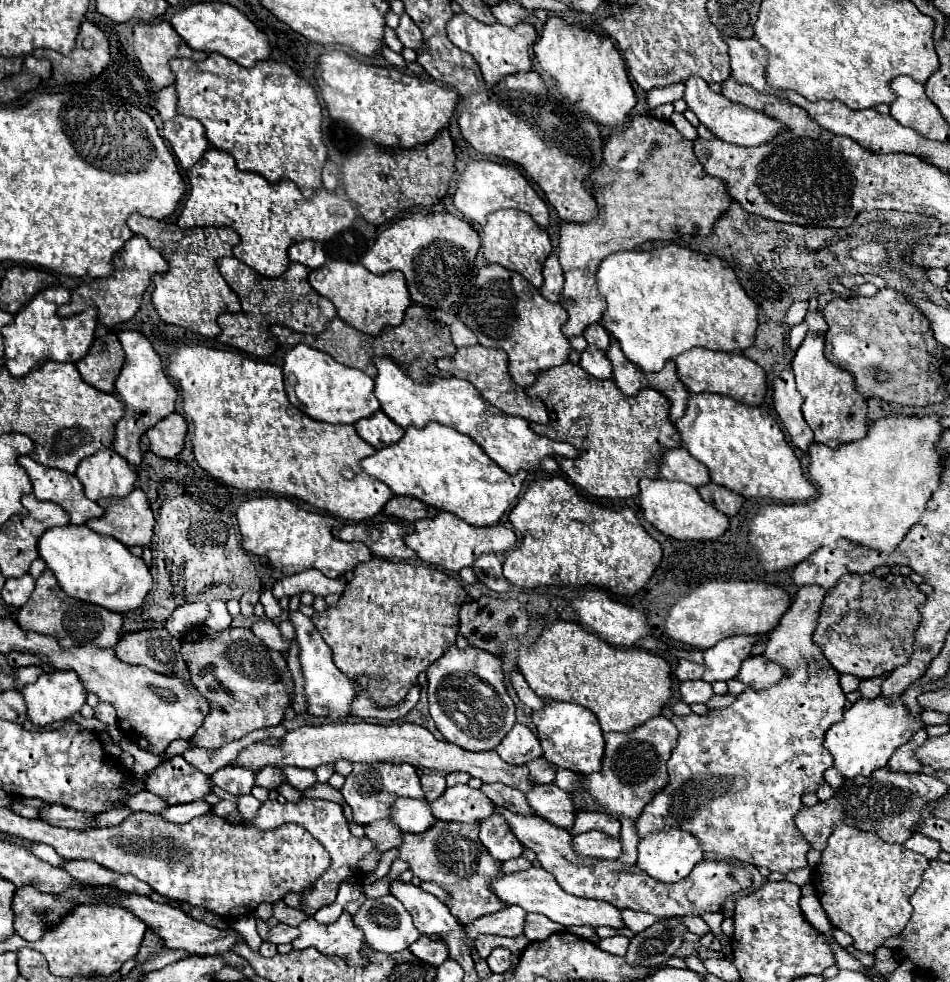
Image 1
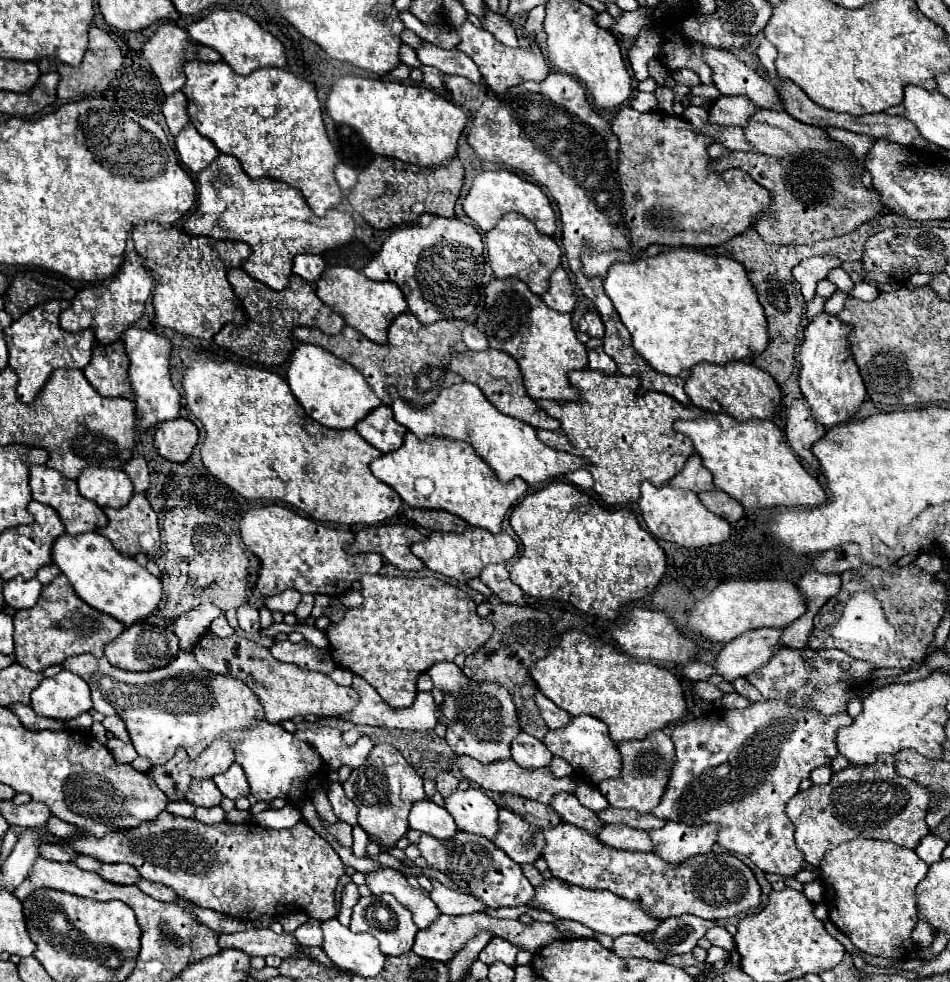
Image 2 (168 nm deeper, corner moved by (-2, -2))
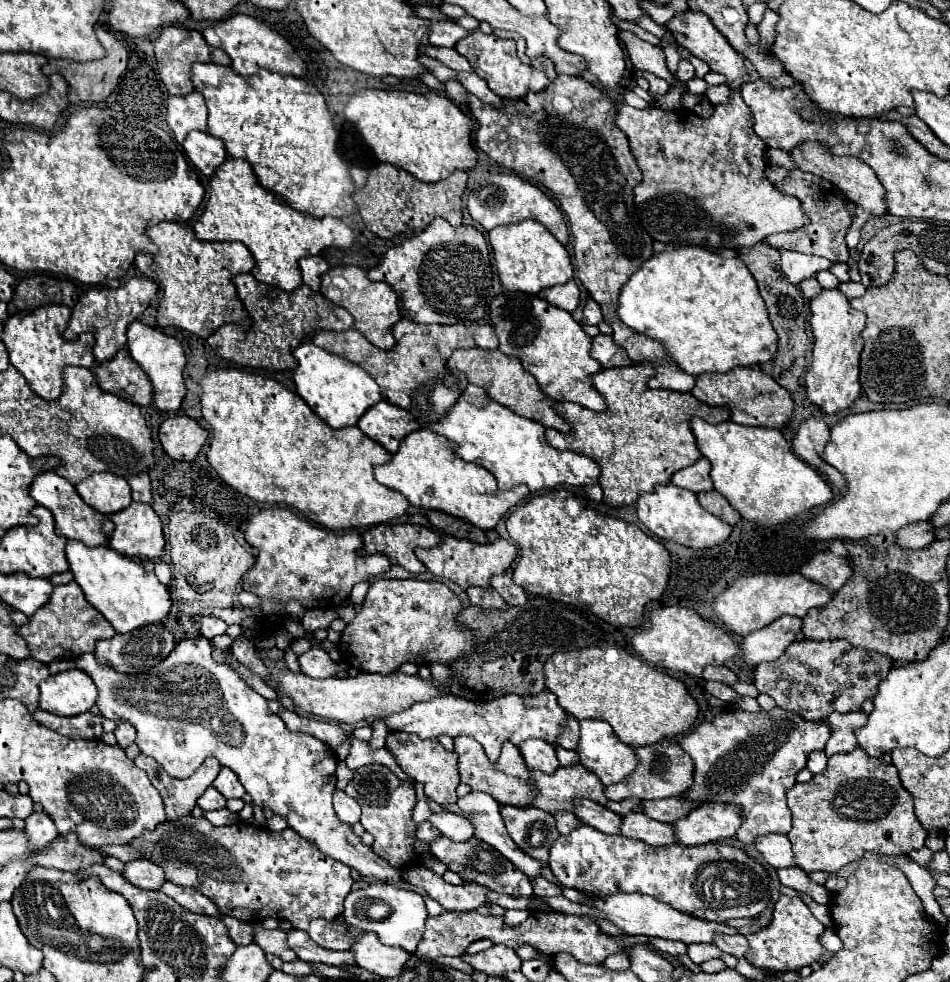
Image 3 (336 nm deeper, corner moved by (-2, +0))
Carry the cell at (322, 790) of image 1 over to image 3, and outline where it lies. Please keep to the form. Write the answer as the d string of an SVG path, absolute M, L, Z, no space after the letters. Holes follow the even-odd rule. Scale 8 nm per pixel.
M336 790L334 794L334 810L344 824L356 824L360 820L360 804L342 790Z

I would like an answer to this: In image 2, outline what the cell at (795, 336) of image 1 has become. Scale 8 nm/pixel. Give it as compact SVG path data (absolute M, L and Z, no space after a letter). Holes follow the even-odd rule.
M814 296L814 300L812 300L812 302L808 302L806 318L808 318L808 320L812 320L816 314L820 314L820 312L824 310L824 302L826 302L826 298L822 298L822 296Z

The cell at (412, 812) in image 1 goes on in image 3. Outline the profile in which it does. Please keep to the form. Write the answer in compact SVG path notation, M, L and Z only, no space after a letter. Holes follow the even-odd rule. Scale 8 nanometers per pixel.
M442 812L442 814L432 814L428 818L428 822L440 830L442 836L456 840L456 842L464 842L470 840L474 836L474 828L472 824L460 816L460 814L452 814L452 812Z

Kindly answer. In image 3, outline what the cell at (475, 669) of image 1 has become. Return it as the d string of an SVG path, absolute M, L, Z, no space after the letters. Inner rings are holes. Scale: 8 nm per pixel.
M460 736L454 740L454 752L458 754L458 770L460 770L460 780L464 784L468 784L472 790L480 790L480 792L488 792L492 794L500 804L532 804L532 788L528 786L528 768L524 764L524 758L520 754L520 750L506 742L502 746L500 758L498 762L490 762L488 756L484 754L484 748L480 746L480 742L476 742L474 738L468 736Z

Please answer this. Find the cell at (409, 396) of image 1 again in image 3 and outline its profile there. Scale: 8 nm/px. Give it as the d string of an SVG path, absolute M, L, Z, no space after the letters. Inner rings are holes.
M474 384L466 386L444 418L430 422L426 428L456 444L454 452L462 460L490 470L496 476L500 490L510 490L516 484L526 484L530 492L556 486L586 486L596 484L600 476L600 466L596 460L578 452L562 452L552 448L546 442L544 426L514 414L506 406L494 402L482 388Z

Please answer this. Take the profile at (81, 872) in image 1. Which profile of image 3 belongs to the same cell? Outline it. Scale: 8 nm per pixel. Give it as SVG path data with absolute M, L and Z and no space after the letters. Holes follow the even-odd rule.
M146 858L124 862L122 876L128 882L132 882L134 886L144 888L144 890L158 890L166 882L164 872L160 870L160 866L156 866L154 862L146 860Z

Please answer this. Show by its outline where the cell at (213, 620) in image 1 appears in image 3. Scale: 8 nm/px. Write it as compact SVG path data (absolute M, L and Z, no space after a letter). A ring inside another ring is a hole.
M204 616L204 618L202 618L202 628L200 628L200 632L202 632L202 636L206 636L208 640L212 640L214 636L224 634L224 632L226 632L226 628L228 628L228 626L226 626L220 618Z

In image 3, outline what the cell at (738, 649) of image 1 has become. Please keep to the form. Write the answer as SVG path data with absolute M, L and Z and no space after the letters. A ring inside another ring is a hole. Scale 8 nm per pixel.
M780 616L772 624L748 634L740 644L740 658L746 666L754 668L762 662L778 660L784 650L796 640L802 620L794 616Z

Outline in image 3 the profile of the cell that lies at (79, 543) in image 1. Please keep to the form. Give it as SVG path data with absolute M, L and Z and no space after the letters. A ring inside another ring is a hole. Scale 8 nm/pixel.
M68 540L66 558L86 600L116 628L116 632L126 634L134 628L160 622L168 616L172 606L168 588L156 578L154 572L146 572L136 560L118 554L110 546L90 548L76 540Z

